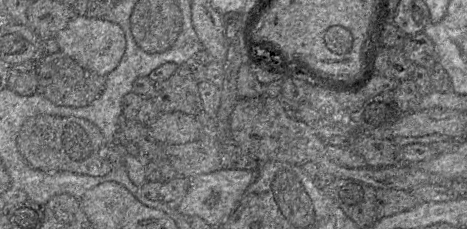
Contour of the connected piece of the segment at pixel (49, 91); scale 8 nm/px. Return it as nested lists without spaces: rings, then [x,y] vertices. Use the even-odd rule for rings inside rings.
[[[59,51],[45,54],[36,61],[37,93],[52,103],[67,107],[84,107],[96,100],[105,88],[106,78],[80,66],[68,55]]]

